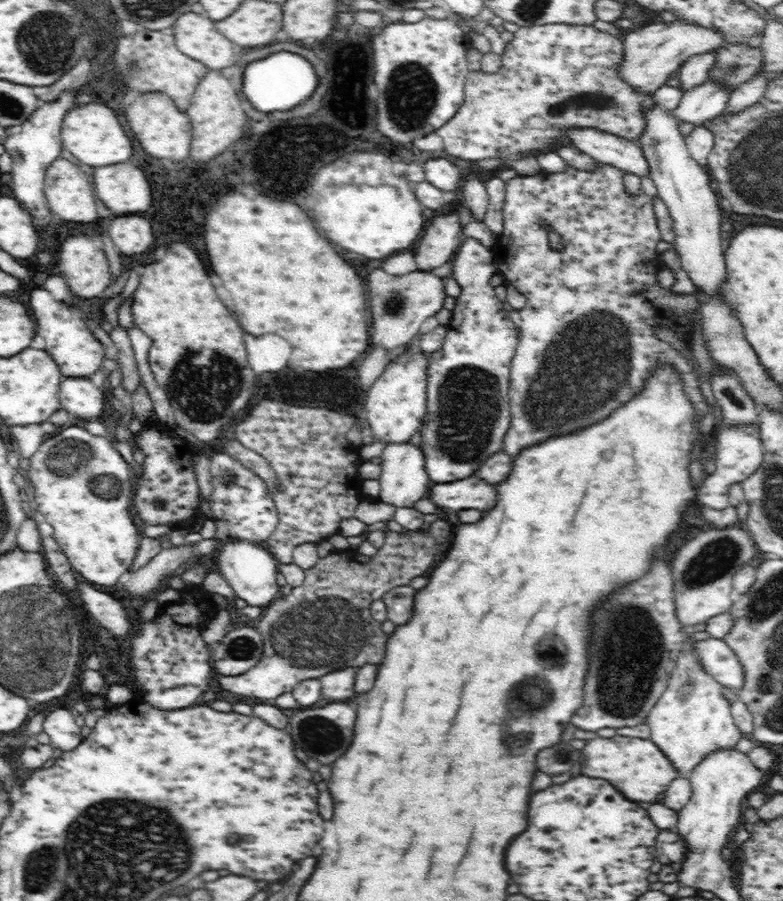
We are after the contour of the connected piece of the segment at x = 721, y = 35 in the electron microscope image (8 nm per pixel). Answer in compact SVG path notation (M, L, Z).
M675 20L672 23L656 22L652 26L646 25L642 30L631 31L622 36L622 45L627 52L622 66L622 77L644 92L654 92L666 84L670 74L678 73L682 69L680 64L688 58L702 57L717 52L726 47L728 37L722 28L716 25L702 25L696 22Z

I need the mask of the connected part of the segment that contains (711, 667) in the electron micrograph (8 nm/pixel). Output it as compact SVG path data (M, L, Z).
M709 637L699 640L698 653L703 668L724 687L740 690L744 684L742 663L736 653L723 641Z

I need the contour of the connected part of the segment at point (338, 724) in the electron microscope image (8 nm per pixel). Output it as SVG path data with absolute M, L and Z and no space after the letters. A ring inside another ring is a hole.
M342 701L330 702L324 707L314 708L314 710L302 710L296 712L288 724L290 724L290 736L294 738L294 744L302 748L308 758L320 762L320 764L330 764L336 758L340 758L352 744L352 734L354 734L354 722L356 722L356 710Z

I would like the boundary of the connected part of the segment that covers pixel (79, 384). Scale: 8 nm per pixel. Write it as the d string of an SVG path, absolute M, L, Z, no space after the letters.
M63 379L59 384L62 408L78 418L96 418L104 408L104 393L90 379Z

